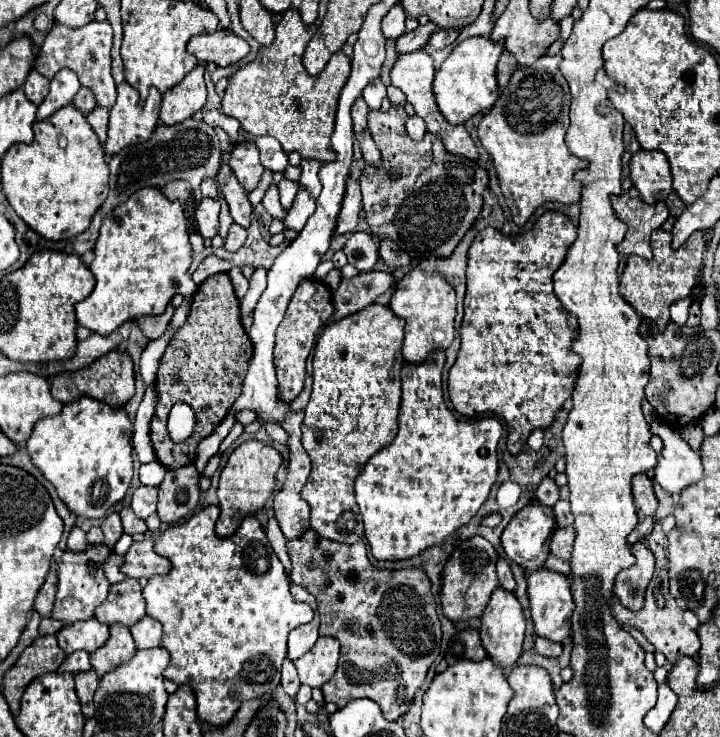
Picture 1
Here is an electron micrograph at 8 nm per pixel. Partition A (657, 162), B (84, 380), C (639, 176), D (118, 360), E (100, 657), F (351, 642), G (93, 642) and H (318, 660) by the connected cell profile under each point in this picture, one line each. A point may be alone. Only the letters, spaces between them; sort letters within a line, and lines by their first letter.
A C
B D
E
F
G
H

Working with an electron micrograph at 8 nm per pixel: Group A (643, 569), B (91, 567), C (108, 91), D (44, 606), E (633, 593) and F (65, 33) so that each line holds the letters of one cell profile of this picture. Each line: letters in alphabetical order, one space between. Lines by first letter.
A E
B
C F
D

